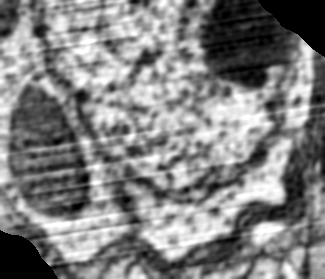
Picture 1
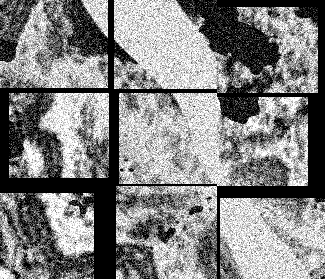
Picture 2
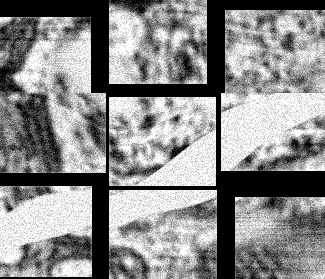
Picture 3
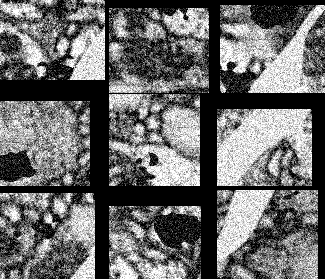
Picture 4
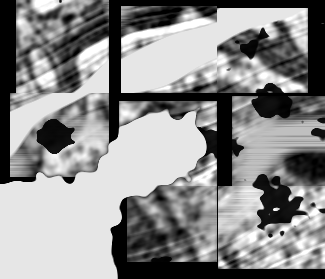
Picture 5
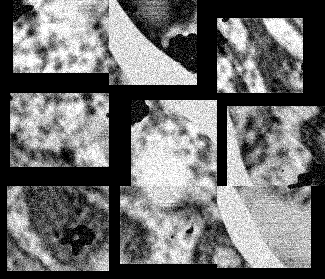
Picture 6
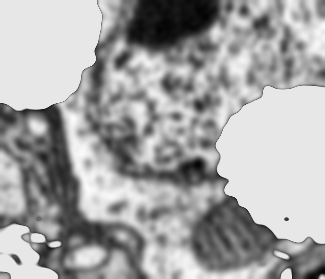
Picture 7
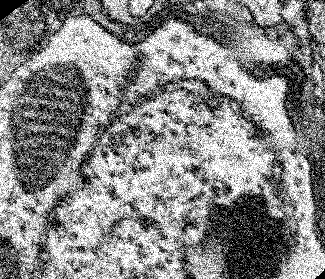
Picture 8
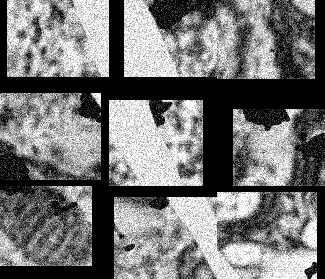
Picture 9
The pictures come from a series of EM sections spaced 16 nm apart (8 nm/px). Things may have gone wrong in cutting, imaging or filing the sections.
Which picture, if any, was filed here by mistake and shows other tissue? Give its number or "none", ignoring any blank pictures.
4

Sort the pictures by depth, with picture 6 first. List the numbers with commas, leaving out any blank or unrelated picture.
6, 1, 8, 2, 5, 3, 9, 7

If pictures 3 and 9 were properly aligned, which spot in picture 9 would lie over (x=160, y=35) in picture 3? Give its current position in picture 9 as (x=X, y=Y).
(x=186, y=40)

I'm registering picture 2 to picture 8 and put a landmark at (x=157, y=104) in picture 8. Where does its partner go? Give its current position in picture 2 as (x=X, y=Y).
(x=142, y=191)

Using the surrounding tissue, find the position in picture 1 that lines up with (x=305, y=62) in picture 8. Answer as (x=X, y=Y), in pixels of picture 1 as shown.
(x=303, y=219)

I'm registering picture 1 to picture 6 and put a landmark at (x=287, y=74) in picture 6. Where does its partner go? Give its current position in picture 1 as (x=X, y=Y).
(x=314, y=178)

